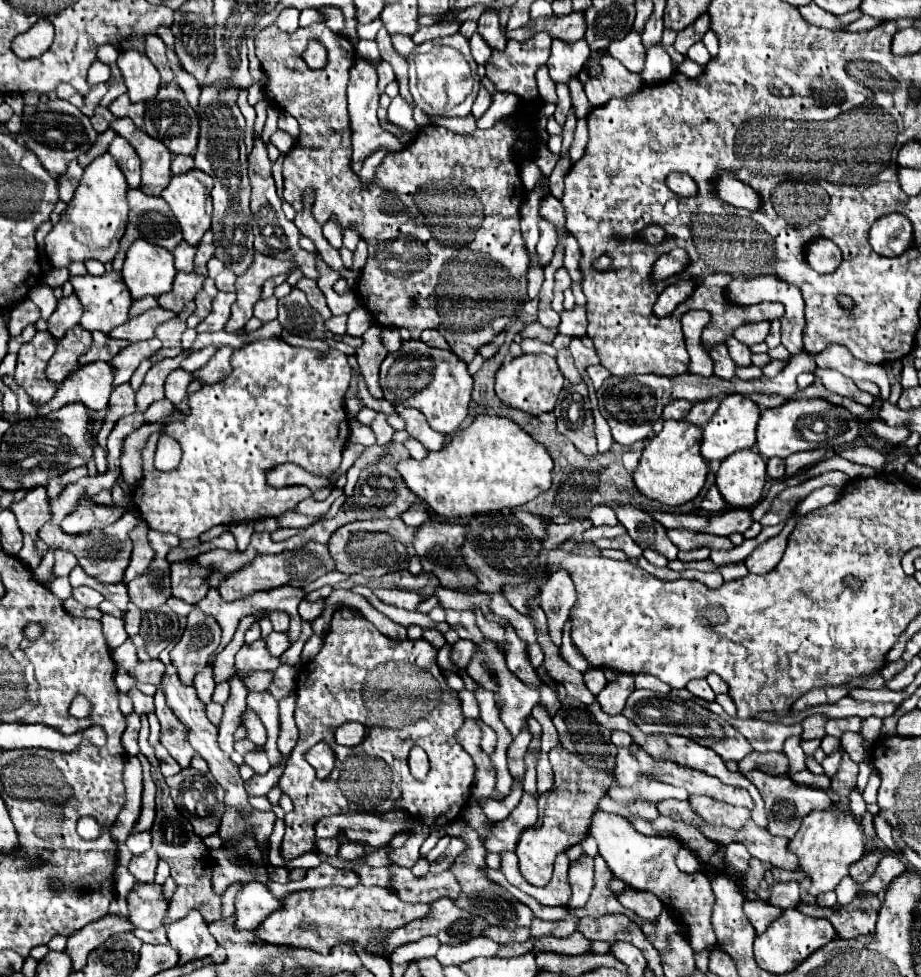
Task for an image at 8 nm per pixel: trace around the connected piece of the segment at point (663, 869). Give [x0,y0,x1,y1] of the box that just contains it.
[588,809,716,953]

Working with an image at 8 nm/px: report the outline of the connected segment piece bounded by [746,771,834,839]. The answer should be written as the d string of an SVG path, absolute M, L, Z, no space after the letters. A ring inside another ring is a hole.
M750 771L746 775L762 793L764 803L766 803L766 813L768 813L768 831L772 835L780 835L786 839L792 839L792 835L796 835L804 815L808 815L814 809L828 809L832 807L832 799L826 791L822 789L814 789L814 787L804 787L804 785L796 785L788 775L768 775L762 771Z

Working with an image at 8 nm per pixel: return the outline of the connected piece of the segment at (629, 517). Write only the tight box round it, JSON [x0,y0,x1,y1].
[614,505,678,561]

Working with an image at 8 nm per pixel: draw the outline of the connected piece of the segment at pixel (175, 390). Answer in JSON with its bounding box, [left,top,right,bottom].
[164,369,190,405]

